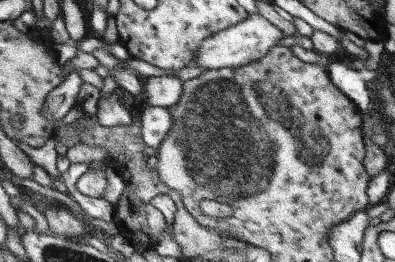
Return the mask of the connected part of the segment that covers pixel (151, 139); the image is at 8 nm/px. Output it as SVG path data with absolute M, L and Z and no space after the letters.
M151 106L140 115L141 138L147 146L157 148L171 131L172 118L169 107Z

